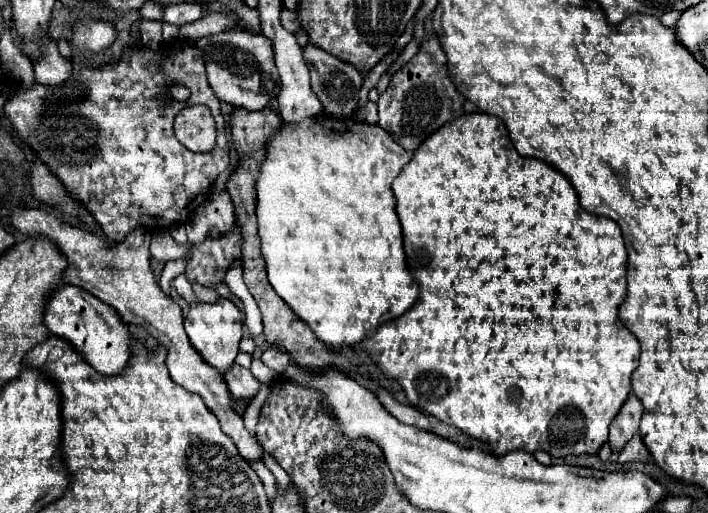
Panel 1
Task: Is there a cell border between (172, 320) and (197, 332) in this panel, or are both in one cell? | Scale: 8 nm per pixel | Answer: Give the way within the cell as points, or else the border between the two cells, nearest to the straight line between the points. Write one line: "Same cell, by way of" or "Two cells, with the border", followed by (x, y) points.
Two cells, with the border (184, 317), (183, 326), (188, 334), (190, 343), (202, 355), (202, 359), (206, 363), (220, 370), (220, 373), (223, 374)

